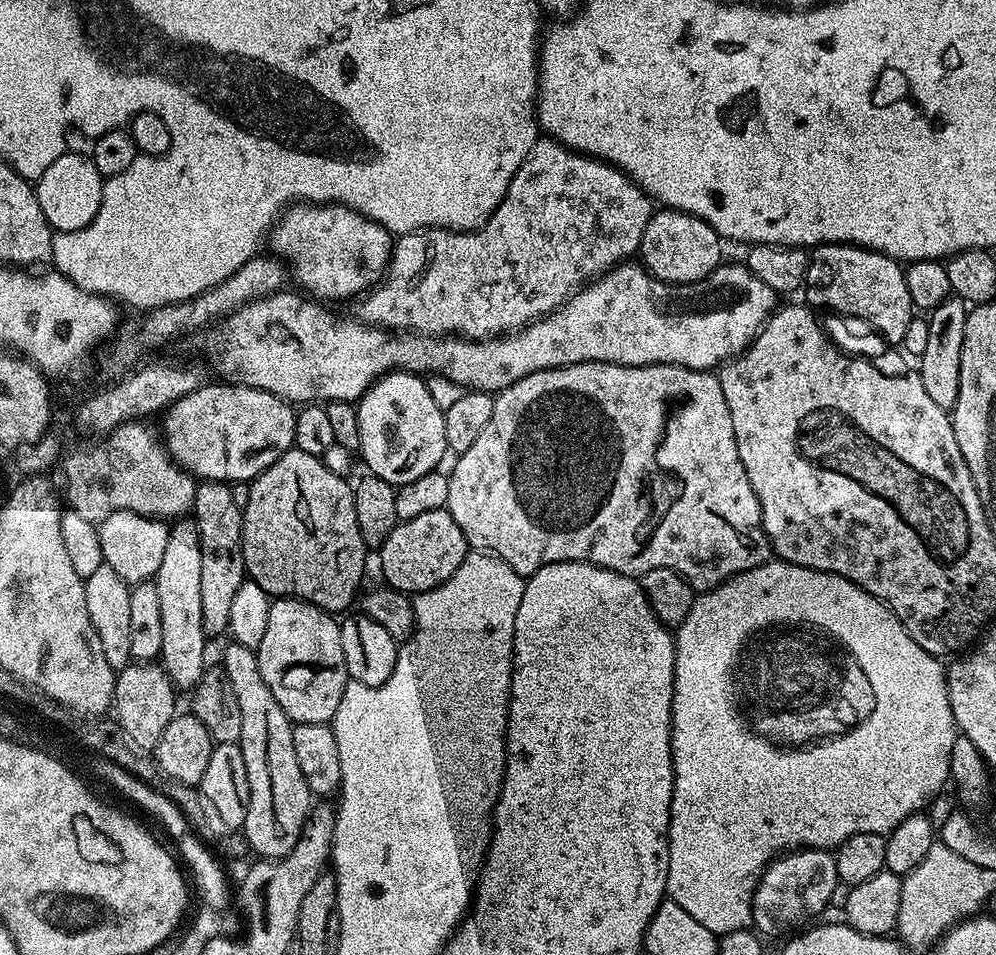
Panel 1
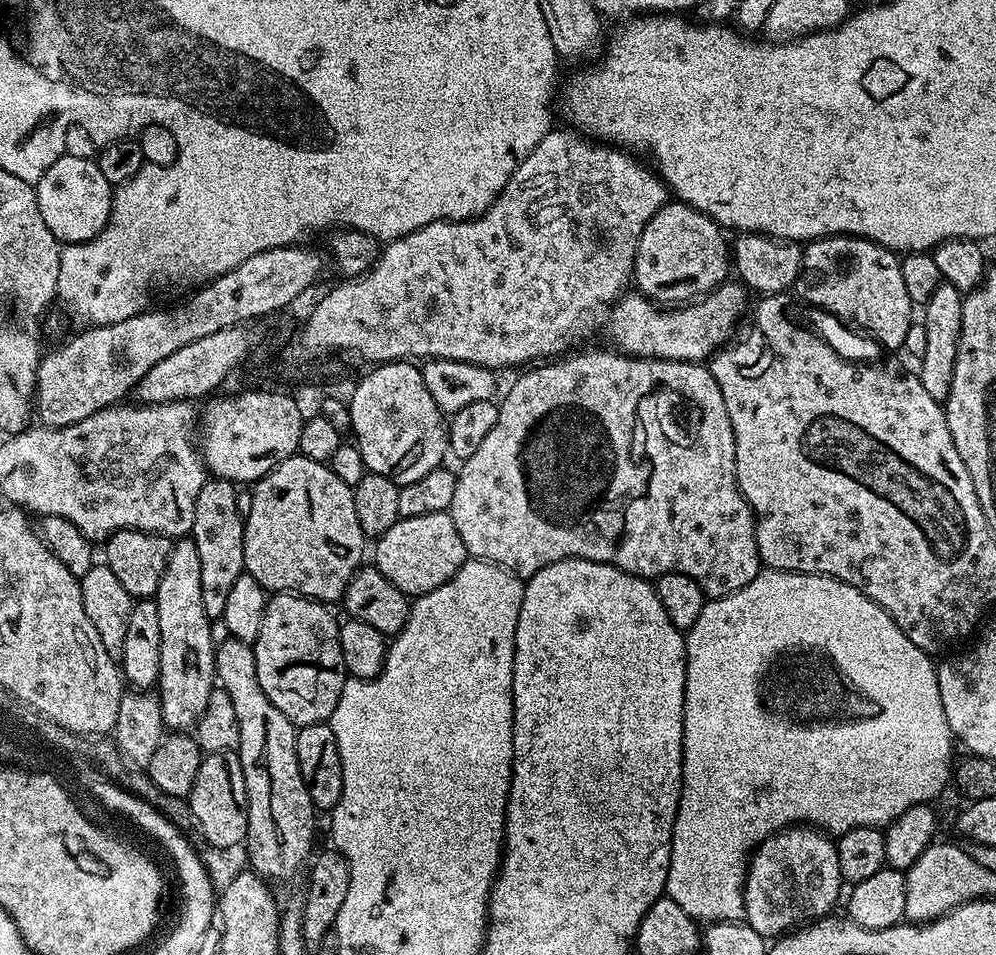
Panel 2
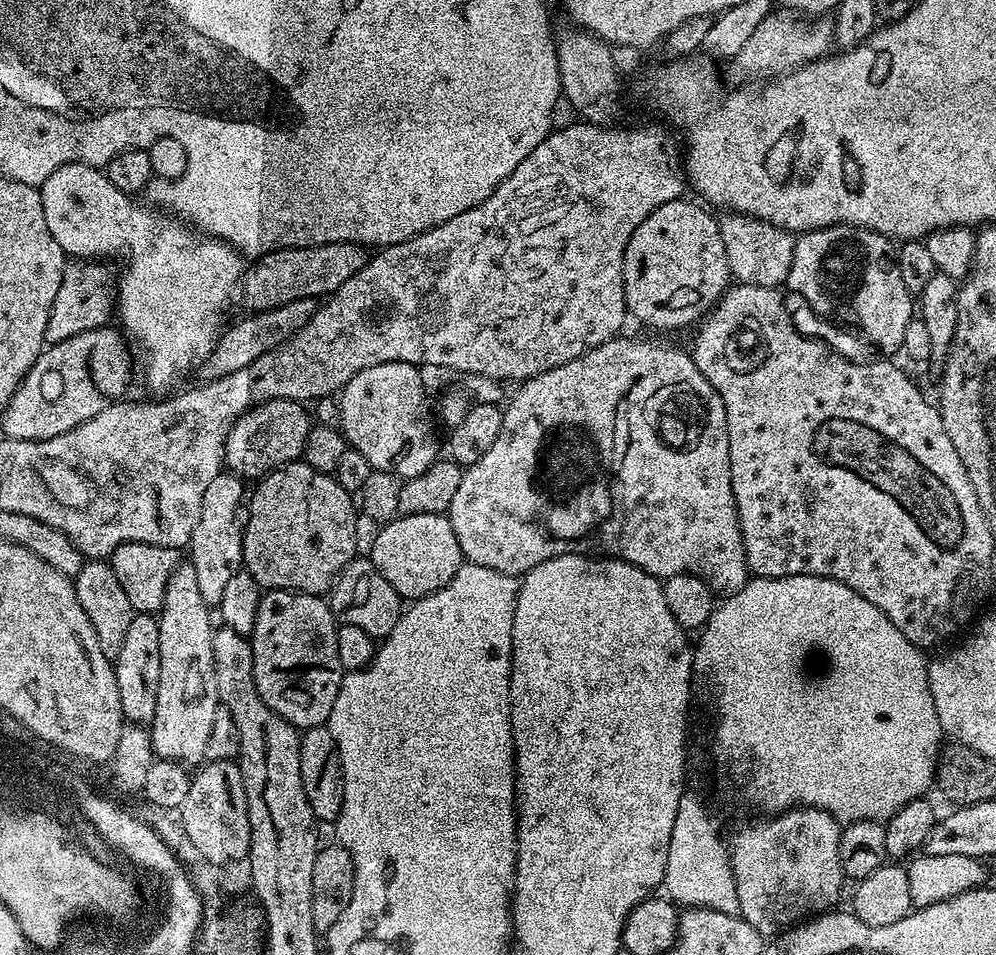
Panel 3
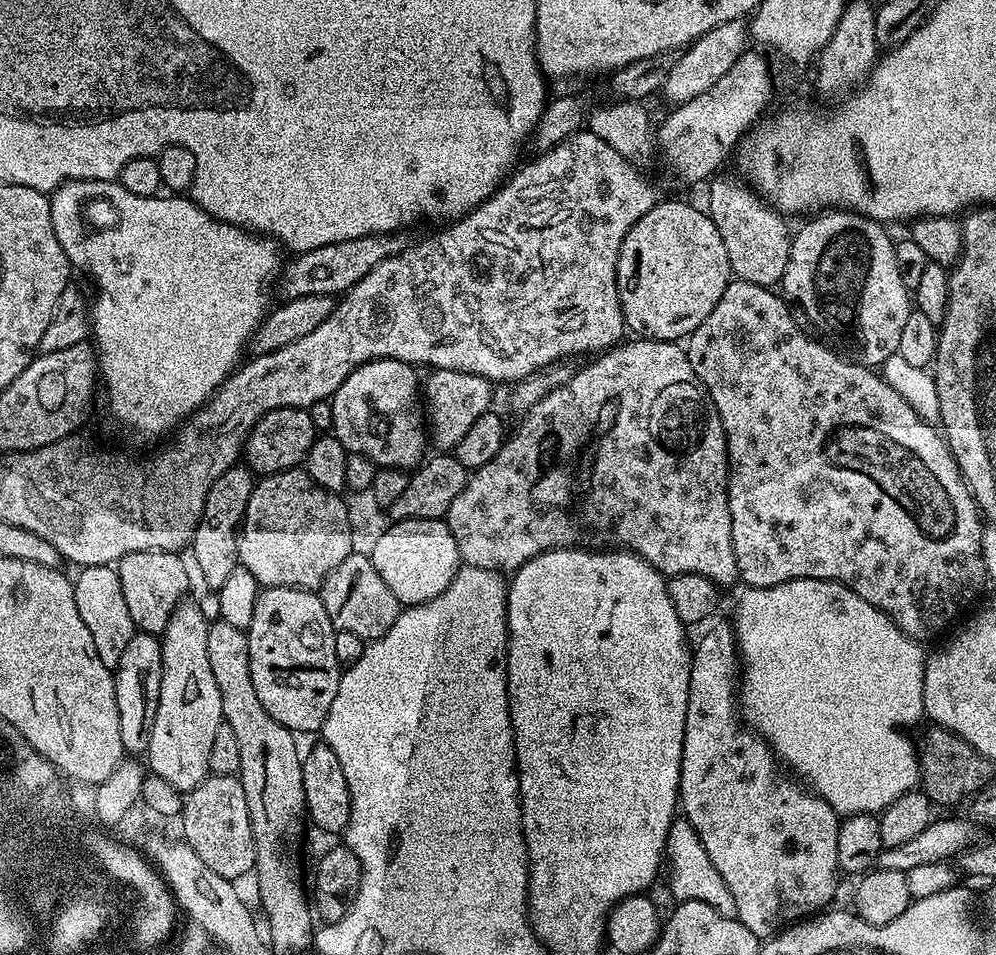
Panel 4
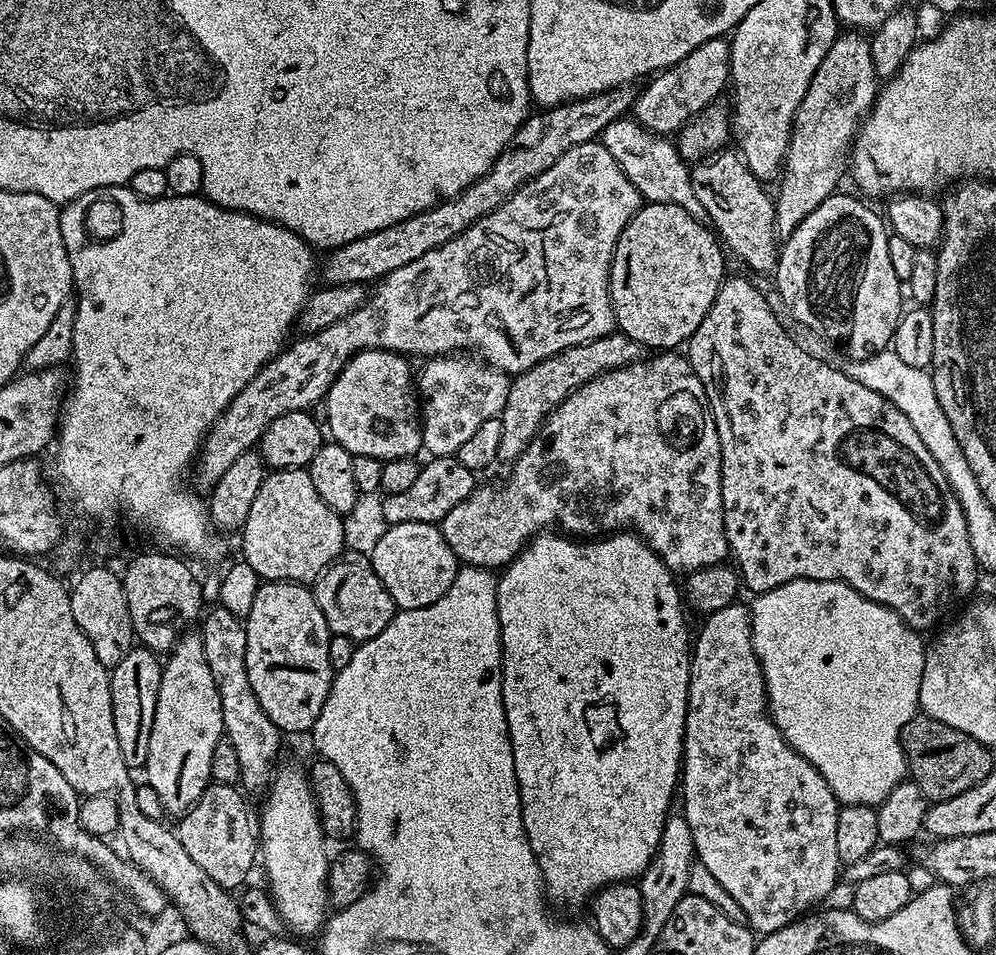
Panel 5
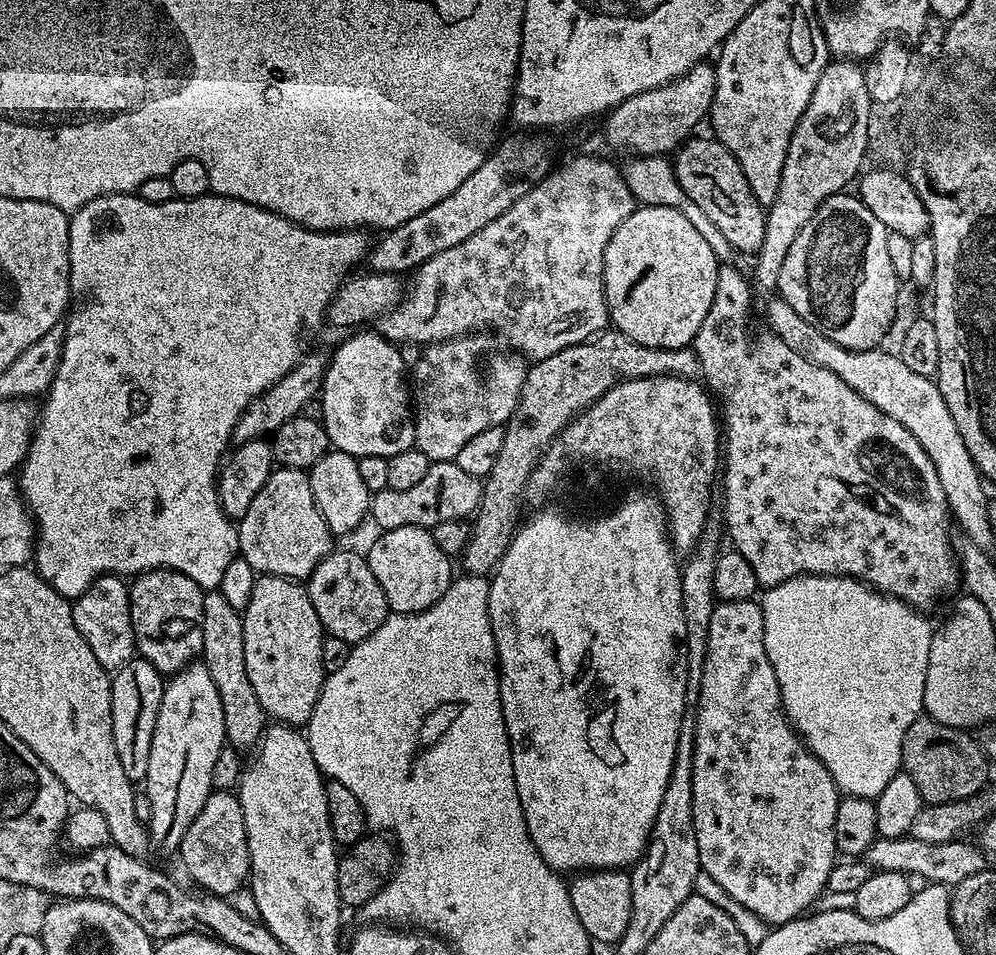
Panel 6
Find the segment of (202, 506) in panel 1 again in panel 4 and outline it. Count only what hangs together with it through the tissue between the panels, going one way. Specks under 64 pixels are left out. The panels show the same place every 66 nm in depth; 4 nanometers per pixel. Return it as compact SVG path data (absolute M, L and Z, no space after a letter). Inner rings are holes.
M237 462L222 478L210 486L210 494L206 494L206 506L200 519L196 533L192 535L190 553L196 559L196 568L204 579L204 584L211 590L218 590L226 577L240 564L240 541L238 533L244 523L246 506L250 502L250 494L256 488L257 477L251 468Z

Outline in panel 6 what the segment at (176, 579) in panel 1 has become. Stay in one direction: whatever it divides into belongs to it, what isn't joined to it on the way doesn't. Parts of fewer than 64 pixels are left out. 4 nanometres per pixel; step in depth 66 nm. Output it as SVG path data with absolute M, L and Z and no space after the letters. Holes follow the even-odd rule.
M193 662L180 672L171 673L167 677L162 702L158 706L158 722L154 722L154 738L150 742L150 770L146 770L146 778L142 781L143 791L150 802L150 818L146 821L146 827L155 847L157 844L162 851L172 853L179 849L186 830L190 830L190 822L198 818L198 810L202 810L206 798L214 791L214 762L218 762L218 754L224 747L226 737L222 698L218 698L218 686L214 686L210 670L206 670L202 662Z

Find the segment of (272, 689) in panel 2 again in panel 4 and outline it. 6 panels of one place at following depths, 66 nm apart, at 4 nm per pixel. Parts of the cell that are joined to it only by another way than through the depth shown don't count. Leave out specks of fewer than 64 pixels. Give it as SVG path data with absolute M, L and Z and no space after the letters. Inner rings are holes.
M261 587L258 602L254 602L254 618L250 618L250 626L246 631L250 646L250 678L254 678L254 690L258 693L258 702L262 702L262 706L266 706L266 714L270 714L270 718L274 718L274 722L289 728L293 734L301 734L300 732L319 733L323 729L326 714L330 714L330 705L334 702L334 694L338 694L338 682L342 671L342 666L338 662L338 654L334 654L334 638L337 630L330 622L330 614L326 614L326 606L322 606L319 595L307 588Z

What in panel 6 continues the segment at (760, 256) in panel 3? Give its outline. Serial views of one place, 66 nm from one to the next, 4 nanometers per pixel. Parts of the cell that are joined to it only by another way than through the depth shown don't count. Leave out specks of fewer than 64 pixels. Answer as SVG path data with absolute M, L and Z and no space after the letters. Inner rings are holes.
M689 137L677 149L672 163L684 192L710 217L739 252L753 255L765 237L765 207L755 198L738 160L715 138Z

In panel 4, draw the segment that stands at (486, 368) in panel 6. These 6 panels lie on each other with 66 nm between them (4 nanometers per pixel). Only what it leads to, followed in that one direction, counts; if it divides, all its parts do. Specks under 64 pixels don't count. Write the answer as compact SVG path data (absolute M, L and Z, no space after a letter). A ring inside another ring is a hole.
M435 369L429 380L422 384L422 396L426 401L426 424L430 429L430 440L437 444L440 450L455 450L458 442L462 442L466 430L478 422L482 413L489 411L492 404L493 385L481 376L458 370Z

